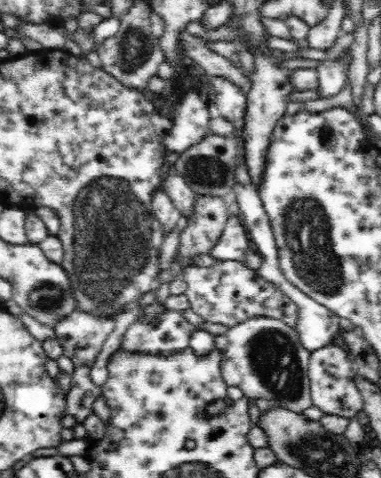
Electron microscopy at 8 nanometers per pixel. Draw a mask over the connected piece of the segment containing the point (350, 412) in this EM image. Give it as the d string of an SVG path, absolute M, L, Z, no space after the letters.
M328 345L319 350L311 351L309 364L309 377L311 385L311 398L323 414L335 414L343 418L353 418L364 404L354 380L356 369L345 350L334 345Z

